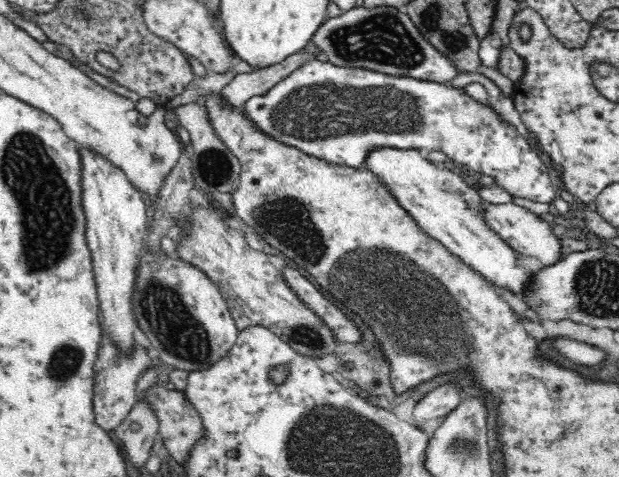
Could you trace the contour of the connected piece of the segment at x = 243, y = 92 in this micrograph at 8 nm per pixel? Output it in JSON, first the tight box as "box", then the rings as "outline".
{"box":[222,41,322,106],"outline":[[[308,41],[302,50],[291,54],[281,63],[265,69],[236,75],[222,90],[228,103],[240,106],[254,95],[264,94],[269,88],[278,84],[296,69],[302,68],[306,62],[316,60],[322,49],[316,43]]]}

